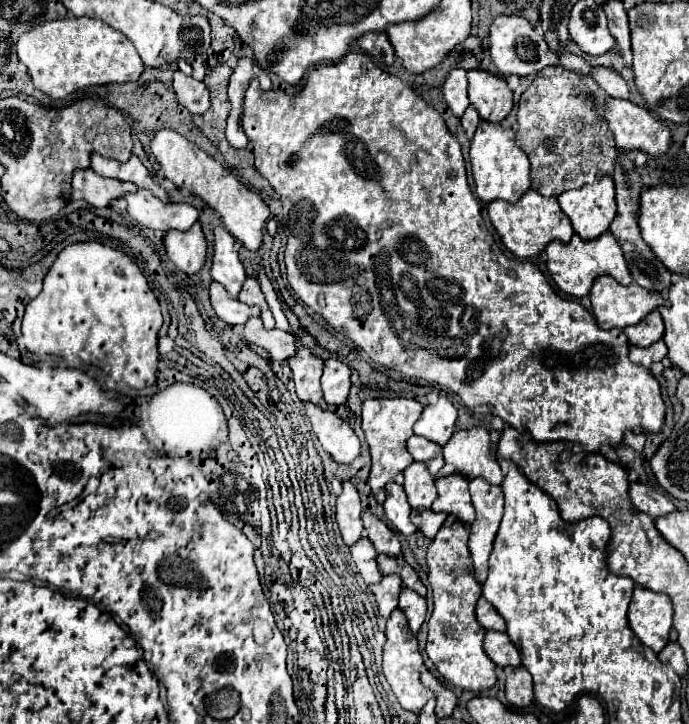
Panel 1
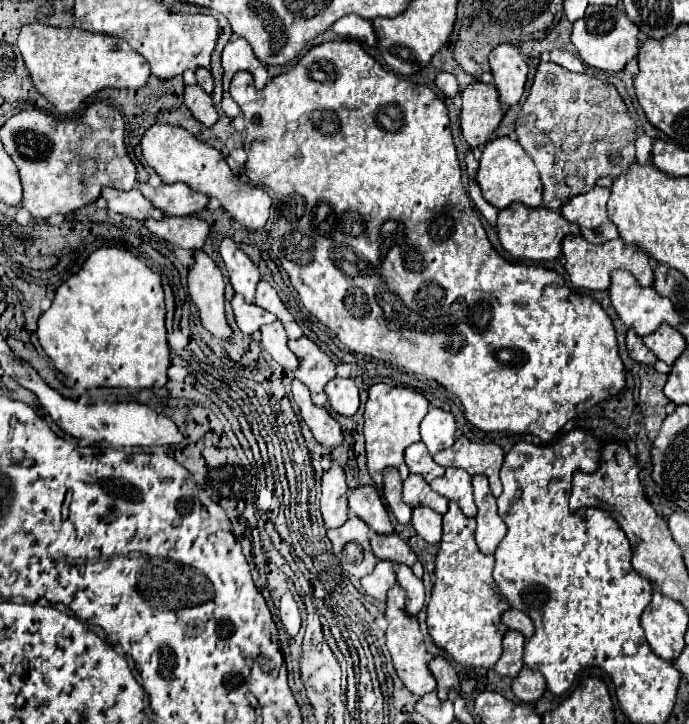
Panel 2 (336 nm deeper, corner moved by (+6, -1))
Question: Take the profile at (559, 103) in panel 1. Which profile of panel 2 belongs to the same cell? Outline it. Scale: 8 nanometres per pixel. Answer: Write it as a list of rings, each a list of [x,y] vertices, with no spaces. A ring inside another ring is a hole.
[[[544,61],[536,69],[530,95],[516,119],[516,135],[524,151],[534,159],[544,183],[544,207],[560,209],[568,199],[588,193],[600,177],[616,177],[636,159],[636,125],[612,83],[600,81],[586,73],[572,73],[552,61]]]

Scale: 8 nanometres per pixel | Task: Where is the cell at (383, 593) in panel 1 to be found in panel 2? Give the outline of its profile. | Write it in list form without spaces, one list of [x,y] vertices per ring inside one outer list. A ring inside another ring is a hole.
[[[378,561],[378,565],[374,567],[372,573],[368,573],[366,577],[360,579],[364,591],[378,599],[378,601],[386,601],[386,591],[396,583],[396,573],[394,573],[394,563],[392,561]]]

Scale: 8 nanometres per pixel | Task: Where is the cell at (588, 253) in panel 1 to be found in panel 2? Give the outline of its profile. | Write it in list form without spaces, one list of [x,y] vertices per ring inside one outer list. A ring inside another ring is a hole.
[[[566,235],[562,243],[562,253],[566,257],[566,273],[570,275],[570,281],[574,287],[598,291],[598,289],[608,289],[610,287],[610,273],[616,269],[626,269],[632,275],[636,275],[638,283],[642,287],[652,287],[654,283],[654,261],[652,257],[642,251],[640,247],[626,245],[622,239],[614,239],[602,245],[588,243],[582,235]]]

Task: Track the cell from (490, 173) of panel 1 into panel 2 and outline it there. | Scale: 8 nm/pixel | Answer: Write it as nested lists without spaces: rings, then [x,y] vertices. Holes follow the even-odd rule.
[[[498,137],[484,147],[476,181],[482,189],[484,199],[492,203],[496,209],[506,209],[510,203],[516,203],[516,201],[528,207],[542,205],[542,181],[536,171],[536,165],[522,149],[522,145],[512,137]]]

